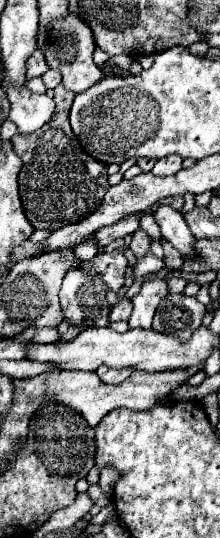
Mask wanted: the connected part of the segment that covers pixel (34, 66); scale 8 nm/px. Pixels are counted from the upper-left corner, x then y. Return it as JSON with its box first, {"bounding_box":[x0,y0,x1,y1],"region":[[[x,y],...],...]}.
{"bounding_box":[26,50,48,78],"region":[[[36,50],[36,52],[28,58],[28,62],[26,62],[26,76],[28,76],[28,78],[36,78],[36,76],[42,76],[44,72],[48,72],[44,54],[42,54],[40,50]]]}

